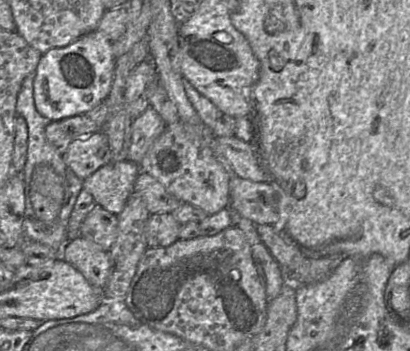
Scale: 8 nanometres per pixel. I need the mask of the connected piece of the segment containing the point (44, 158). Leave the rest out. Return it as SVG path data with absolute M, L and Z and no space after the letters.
M35 72L25 77L17 96L16 114L22 116L28 127L27 160L22 172L25 184L24 237L27 242L37 242L61 250L67 242L67 225L76 199L83 188L80 179L47 141L45 129L50 123L35 108L33 82Z

